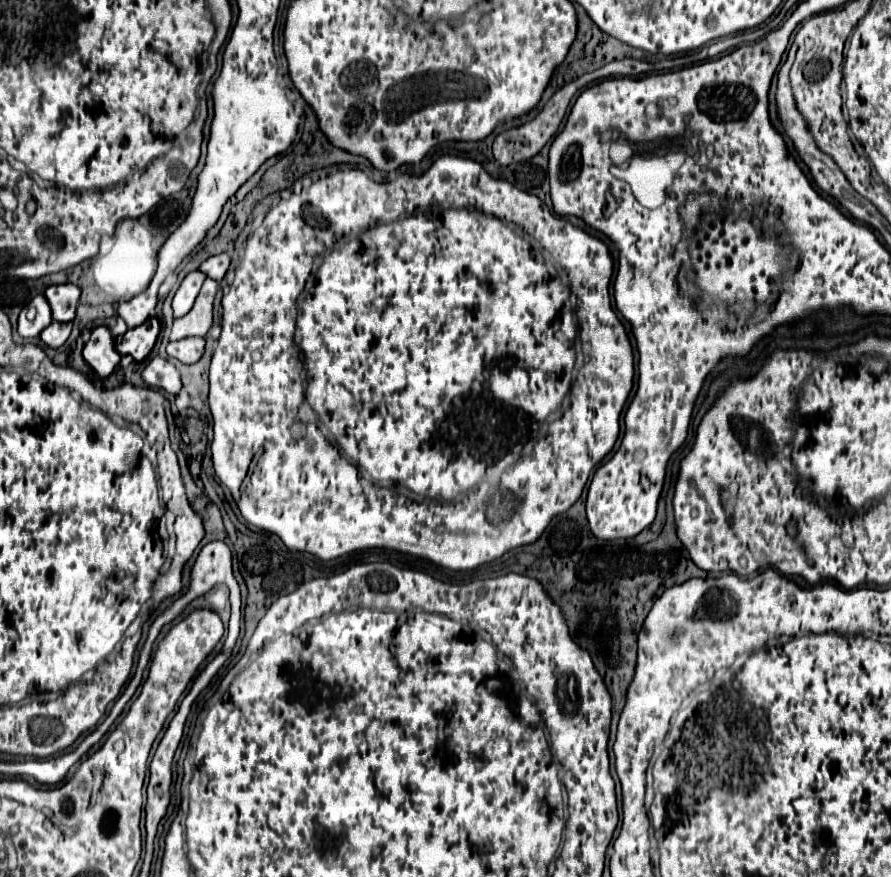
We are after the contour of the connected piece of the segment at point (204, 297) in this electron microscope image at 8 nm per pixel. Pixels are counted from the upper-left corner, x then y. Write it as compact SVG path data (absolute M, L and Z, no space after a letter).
M206 278L204 286L196 298L194 308L186 316L174 320L170 340L182 340L188 336L206 336L208 334L208 330L212 328L212 302L214 302L216 292L218 292L218 282L212 278Z

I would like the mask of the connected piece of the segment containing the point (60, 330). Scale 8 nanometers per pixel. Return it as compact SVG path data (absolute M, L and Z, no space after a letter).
M52 322L46 330L42 330L40 340L50 348L60 348L72 330L72 322Z

